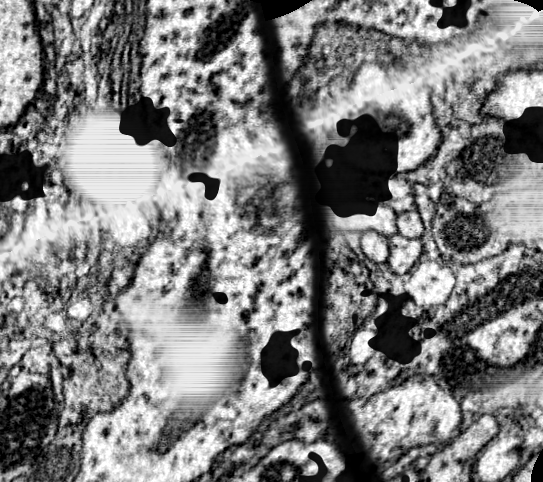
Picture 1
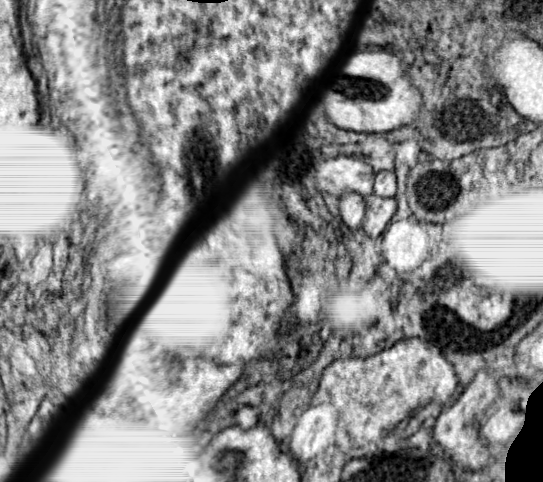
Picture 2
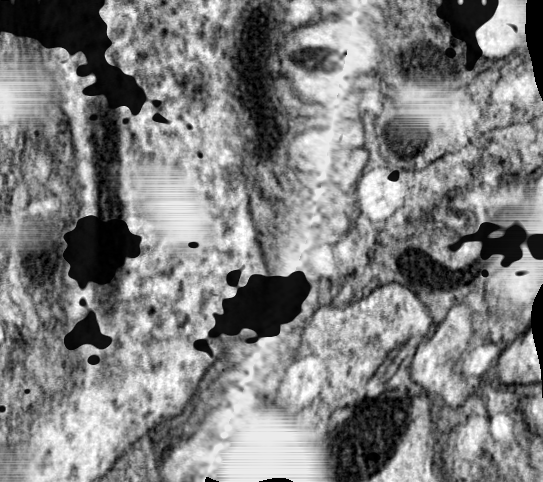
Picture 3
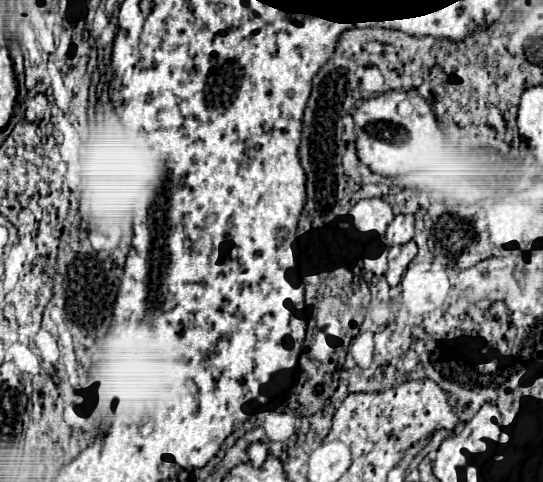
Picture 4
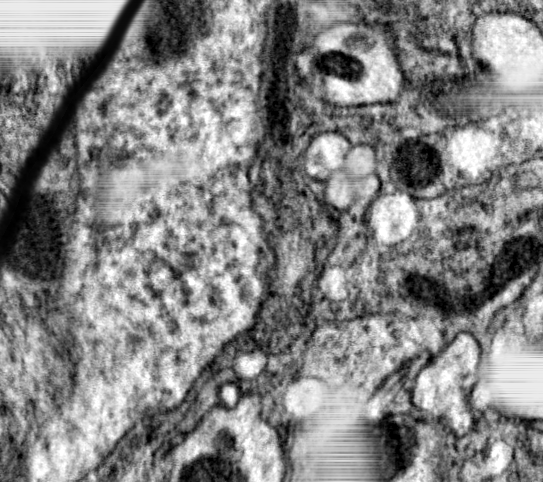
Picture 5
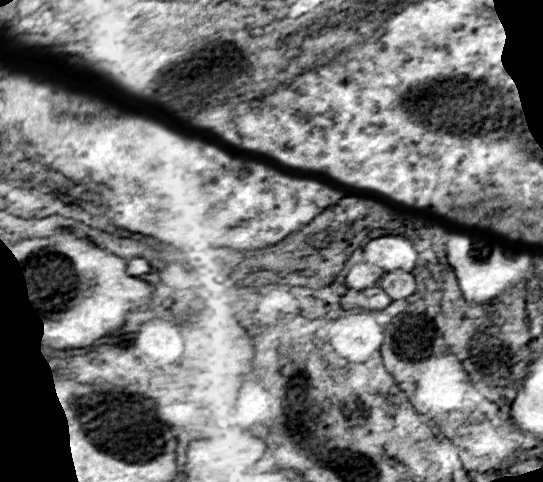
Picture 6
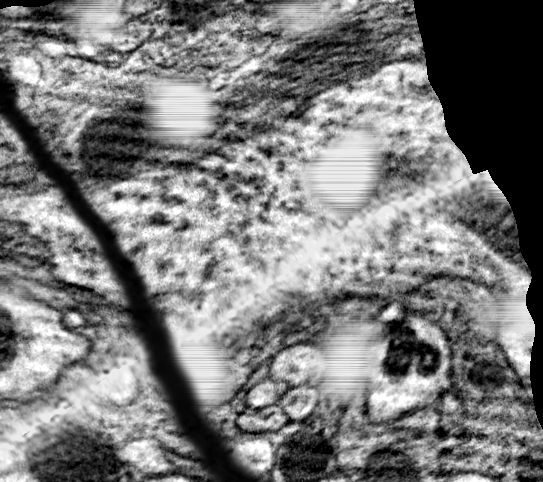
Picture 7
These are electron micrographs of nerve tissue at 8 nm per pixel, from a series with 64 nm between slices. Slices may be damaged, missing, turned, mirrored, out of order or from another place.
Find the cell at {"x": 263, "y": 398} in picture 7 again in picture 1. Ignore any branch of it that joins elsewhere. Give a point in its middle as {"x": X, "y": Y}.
{"x": 374, "y": 245}

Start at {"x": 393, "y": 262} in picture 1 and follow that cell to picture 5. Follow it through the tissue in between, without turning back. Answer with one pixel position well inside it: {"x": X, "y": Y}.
{"x": 364, "y": 190}

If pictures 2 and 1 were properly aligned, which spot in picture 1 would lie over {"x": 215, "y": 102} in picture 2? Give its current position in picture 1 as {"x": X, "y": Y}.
{"x": 228, "y": 92}

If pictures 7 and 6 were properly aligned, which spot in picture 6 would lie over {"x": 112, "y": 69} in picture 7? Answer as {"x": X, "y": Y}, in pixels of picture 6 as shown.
{"x": 189, "y": 5}

